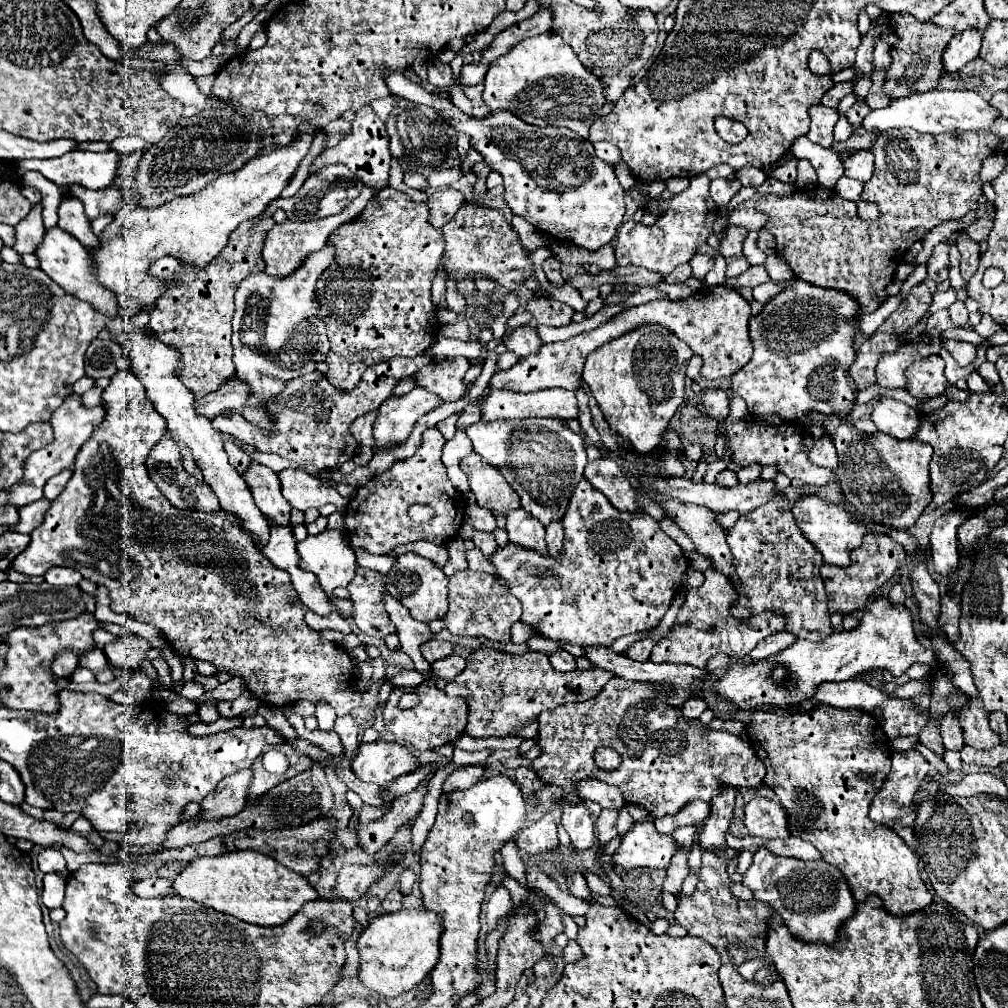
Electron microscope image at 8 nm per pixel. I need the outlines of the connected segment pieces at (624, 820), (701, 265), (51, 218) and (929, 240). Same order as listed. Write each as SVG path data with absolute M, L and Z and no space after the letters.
M623 806L623 808L619 810L619 818L617 818L617 830L619 830L619 832L627 832L627 830L629 830L633 824L635 824L633 816L629 814L627 806Z
M695 254L695 258L691 258L691 270L693 270L693 278L697 280L703 280L705 274L713 268L713 258L707 256L707 254Z
M25 172L23 176L23 184L29 184L29 186L35 186L41 194L43 194L43 222L45 222L45 228L55 228L57 226L57 210L59 210L59 204L61 204L61 188L57 184L53 184L51 180L47 180L43 174L39 172Z
M984 195L978 200L978 208L972 212L969 212L966 216L960 220L945 221L941 225L936 226L930 232L928 232L921 241L923 250L915 257L917 264L927 263L934 247L948 238L954 230L963 230L966 225L972 224L976 220L976 214L979 209L982 209L987 203L987 198Z

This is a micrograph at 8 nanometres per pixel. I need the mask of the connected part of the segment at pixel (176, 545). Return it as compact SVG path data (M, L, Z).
M119 370L101 400L107 406L107 418L95 436L87 440L87 446L79 450L71 480L51 502L43 524L31 532L31 542L15 558L13 570L29 576L43 576L51 566L79 570L85 580L109 590L111 610L115 614L131 616L137 622L157 628L179 656L207 660L221 668L221 672L241 678L245 688L263 704L281 708L299 700L313 704L327 700L337 716L347 716L361 708L363 694L353 694L341 686L353 674L349 654L337 652L333 642L305 624L305 608L299 596L293 594L289 574L259 554L239 518L225 510L179 510L151 482L145 460L149 450L167 432L167 426L155 414L135 374L131 370Z

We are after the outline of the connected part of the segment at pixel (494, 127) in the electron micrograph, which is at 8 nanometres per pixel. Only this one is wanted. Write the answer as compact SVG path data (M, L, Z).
M387 74L387 86L393 94L411 100L415 104L425 104L431 106L433 110L441 112L451 124L471 136L471 146L483 154L483 160L503 176L505 184L505 202L513 210L513 214L525 218L529 224L533 224L537 230L547 232L559 240L569 240L577 246L597 250L605 244L609 244L623 220L625 214L625 190L619 184L615 170L599 160L593 152L591 142L583 140L575 132L567 128L555 128L555 126L533 126L523 122L521 118L515 118L513 114L489 114L487 118L469 118L463 112L459 112L453 104L449 104L443 98L433 98L427 90L423 90L419 84L407 80L403 74Z

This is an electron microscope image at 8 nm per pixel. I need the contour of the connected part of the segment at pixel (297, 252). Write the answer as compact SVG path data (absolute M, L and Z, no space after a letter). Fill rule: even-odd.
M363 186L361 194L341 212L341 214L335 214L335 216L327 216L327 218L321 218L321 220L313 220L313 222L293 222L293 220L283 220L279 224L275 224L269 232L267 232L267 238L265 238L265 246L263 246L263 260L267 264L265 272L271 274L271 276L287 276L291 272L297 270L299 262L303 262L303 258L319 248L325 246L325 240L327 236L337 228L341 226L343 222L359 216L365 208L365 204L375 196L375 188L371 186Z

